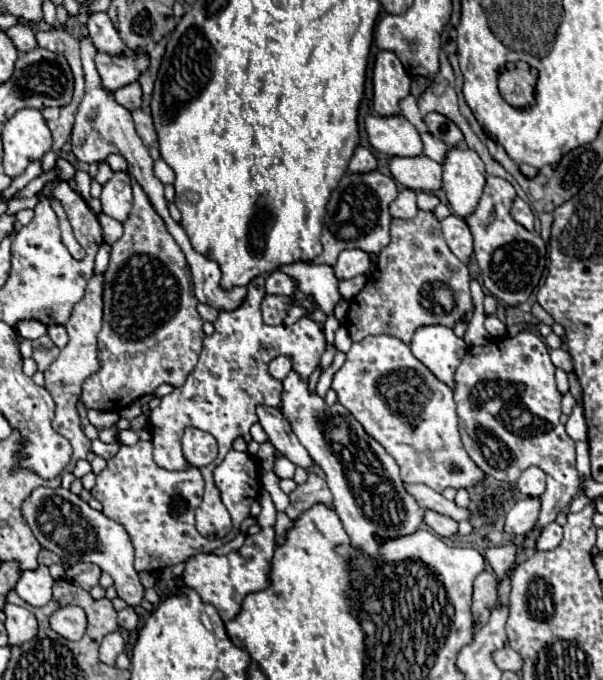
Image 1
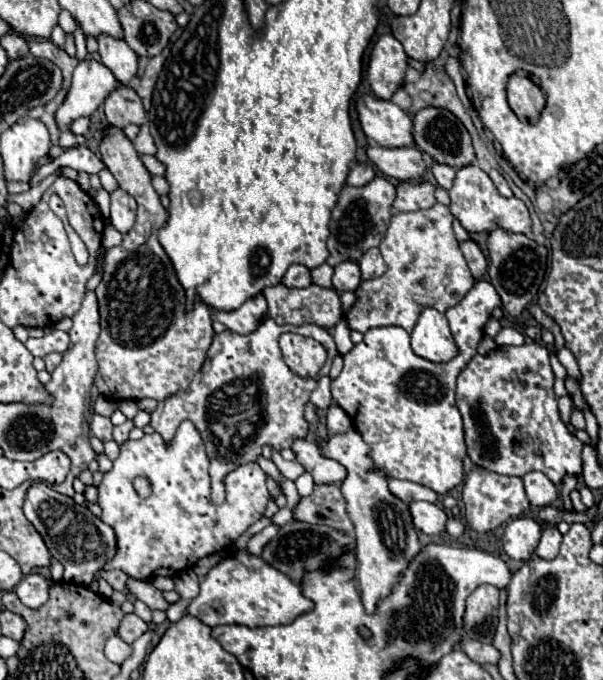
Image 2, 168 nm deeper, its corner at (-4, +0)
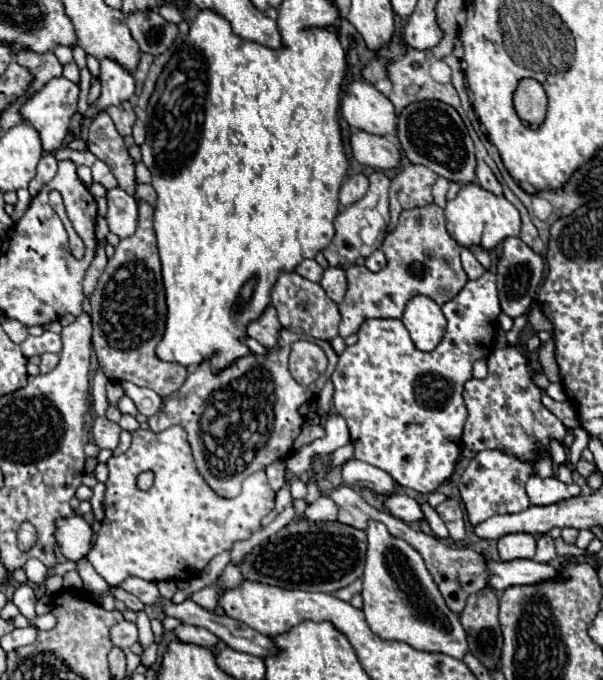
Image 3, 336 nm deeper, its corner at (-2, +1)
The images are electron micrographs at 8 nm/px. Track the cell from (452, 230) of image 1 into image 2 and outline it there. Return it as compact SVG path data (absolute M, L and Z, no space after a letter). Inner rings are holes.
M461 242L461 252L463 252L463 256L469 264L469 270L471 270L473 278L481 280L487 272L487 258L479 250L479 246L475 242Z

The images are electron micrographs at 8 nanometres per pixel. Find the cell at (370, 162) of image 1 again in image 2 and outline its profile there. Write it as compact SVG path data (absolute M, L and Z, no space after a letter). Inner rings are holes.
M355 164L347 176L347 186L365 186L373 178L375 178L375 172L371 164Z

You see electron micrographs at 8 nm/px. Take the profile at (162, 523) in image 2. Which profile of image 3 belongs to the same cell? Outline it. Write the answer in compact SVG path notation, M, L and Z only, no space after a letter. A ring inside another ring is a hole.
M173 425L161 433L155 433L151 429L137 429L133 431L133 443L121 457L111 457L107 461L109 467L109 479L105 481L105 491L113 491L115 497L111 497L107 507L107 497L103 499L103 513L105 519L99 529L97 545L89 553L91 565L97 569L97 573L111 585L117 587L127 577L141 577L147 581L163 581L163 579L191 579L195 577L215 555L223 553L225 549L231 549L235 541L249 539L253 531L261 529L261 519L273 509L275 505L275 491L269 487L265 471L255 471L249 479L245 479L245 489L235 499L217 497L217 493L209 487L209 483L203 479L203 475L197 471L191 447L187 443L187 433L181 425ZM141 471L153 471L155 483L151 491L139 491L135 487L135 477Z

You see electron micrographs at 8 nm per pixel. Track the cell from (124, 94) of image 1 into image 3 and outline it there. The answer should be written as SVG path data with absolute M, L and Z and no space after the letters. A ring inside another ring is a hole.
M123 101L121 105L115 105L115 107L107 107L105 113L113 119L113 123L121 135L129 135L133 123L137 121L137 115L129 101Z

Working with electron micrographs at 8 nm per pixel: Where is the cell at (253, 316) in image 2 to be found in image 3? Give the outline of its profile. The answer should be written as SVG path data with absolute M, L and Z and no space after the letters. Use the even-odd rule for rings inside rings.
M269 305L259 319L249 321L245 331L249 337L257 339L263 347L275 347L275 339L277 339L277 331L279 331L279 321L277 321L277 313L275 309Z

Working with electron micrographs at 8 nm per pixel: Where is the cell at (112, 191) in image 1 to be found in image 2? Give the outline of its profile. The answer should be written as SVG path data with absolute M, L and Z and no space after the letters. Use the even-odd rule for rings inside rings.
M121 188L111 192L111 226L117 232L127 234L133 228L135 212L137 212L137 202L133 200L133 196L129 196Z

